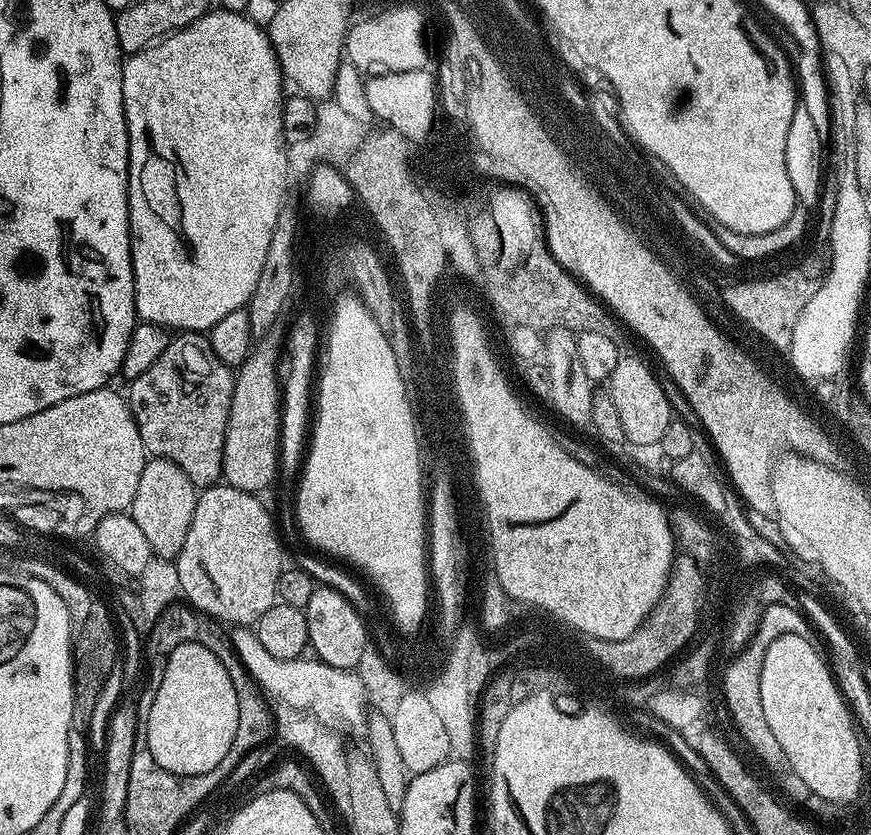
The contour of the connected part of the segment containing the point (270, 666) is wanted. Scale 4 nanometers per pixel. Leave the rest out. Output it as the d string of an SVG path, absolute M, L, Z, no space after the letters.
M236 626L231 629L232 645L242 658L246 670L253 680L264 689L269 697L281 700L288 708L297 708L300 712L309 712L319 723L334 722L339 726L358 726L363 729L366 724L364 707L370 701L359 674L353 669L335 669L317 658L301 658L299 660L283 660L274 658L258 642L255 631L248 626Z

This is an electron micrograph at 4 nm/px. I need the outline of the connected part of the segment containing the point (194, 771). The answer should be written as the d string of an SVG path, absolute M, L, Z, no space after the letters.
M185 640L170 654L166 670L160 675L160 687L155 689L153 696L156 697L152 705L146 708L142 736L154 744L161 767L181 778L204 775L214 770L214 766L226 758L226 750L230 750L238 730L238 694L234 690L234 682L230 682L230 674L226 674L226 666L222 666L220 659L204 643Z

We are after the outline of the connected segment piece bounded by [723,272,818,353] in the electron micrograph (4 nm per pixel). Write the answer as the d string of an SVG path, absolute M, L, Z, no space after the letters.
M800 272L797 276L786 274L781 280L768 277L768 284L753 282L725 287L724 304L750 331L757 332L770 347L787 353L792 347L794 326L798 322L798 314L802 314L804 300L808 292L816 292L817 287L818 284L808 284L808 280L804 280Z

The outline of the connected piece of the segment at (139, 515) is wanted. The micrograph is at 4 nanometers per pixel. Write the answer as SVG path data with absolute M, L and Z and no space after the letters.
M152 458L142 470L142 478L138 481L138 494L134 494L134 502L130 515L138 527L148 533L148 539L155 548L164 555L178 555L182 550L182 542L186 542L186 534L190 530L190 522L194 518L194 506L198 495L197 485L182 474L182 470L174 462Z

